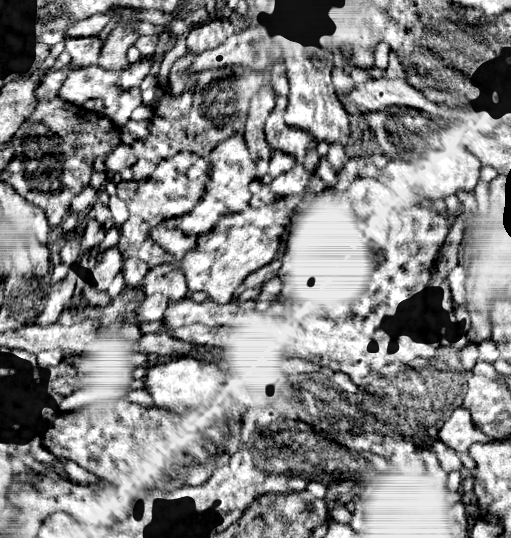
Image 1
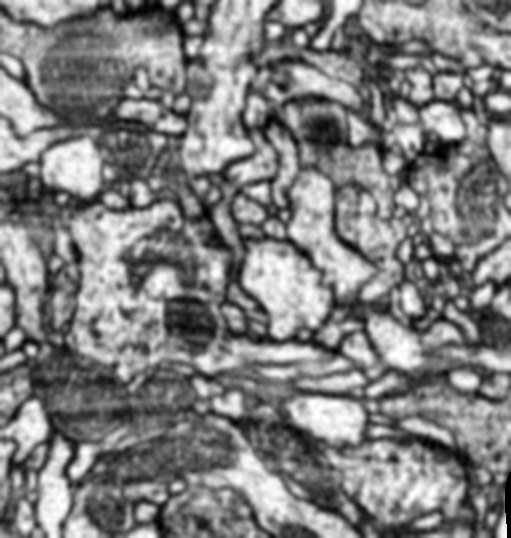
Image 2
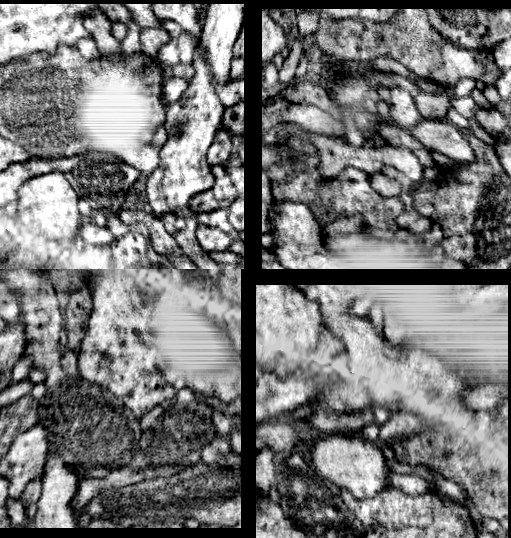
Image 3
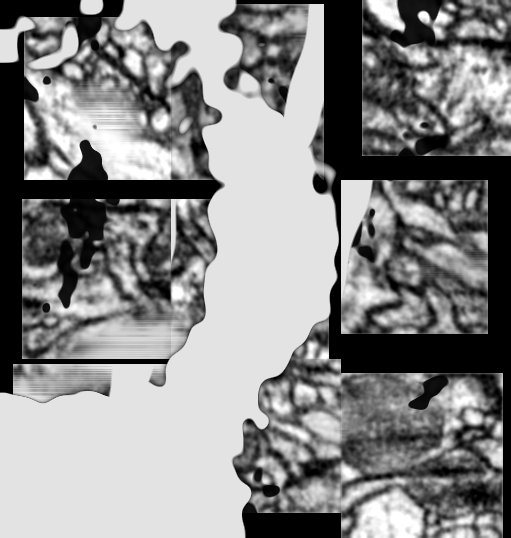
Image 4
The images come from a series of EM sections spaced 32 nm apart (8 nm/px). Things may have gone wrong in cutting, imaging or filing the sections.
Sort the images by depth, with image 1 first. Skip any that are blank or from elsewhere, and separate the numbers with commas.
1, 2, 3, 4

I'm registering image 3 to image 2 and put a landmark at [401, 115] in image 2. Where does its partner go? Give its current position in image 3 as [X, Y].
[386, 137]

